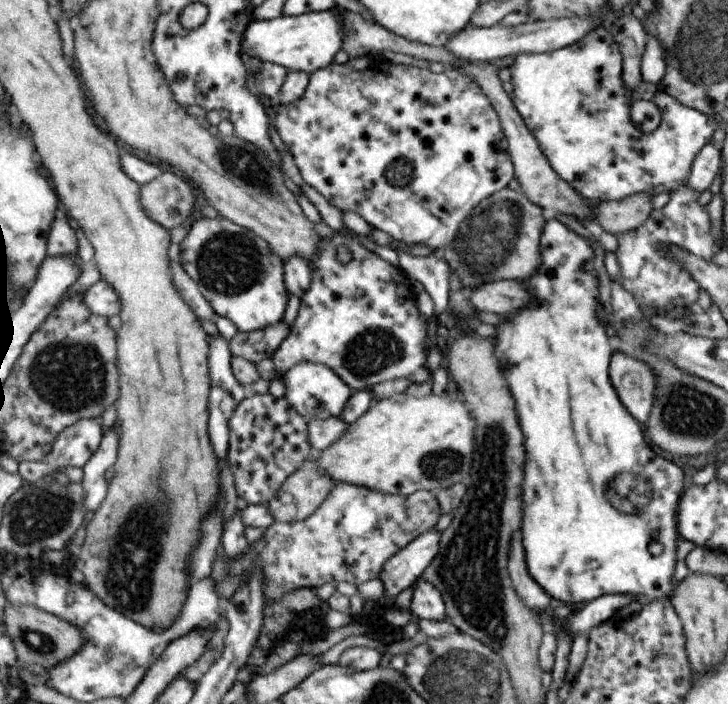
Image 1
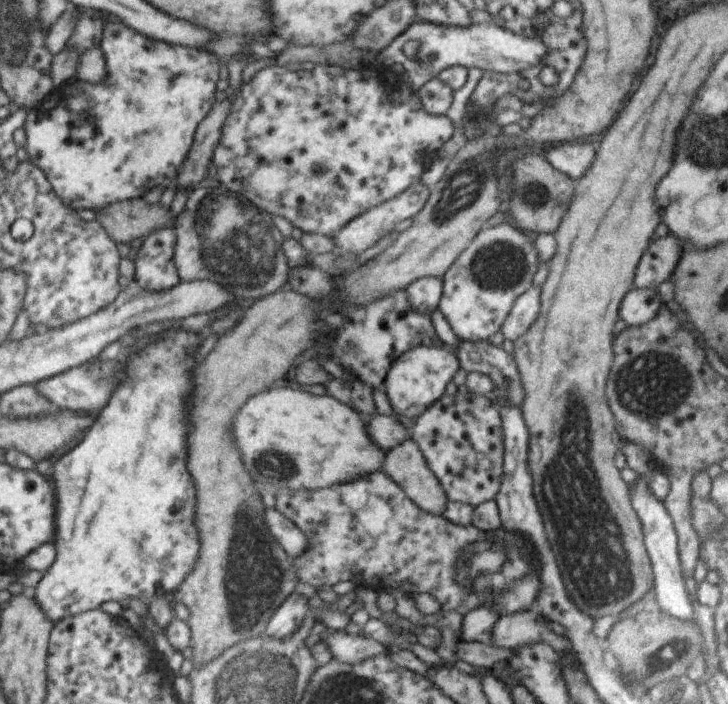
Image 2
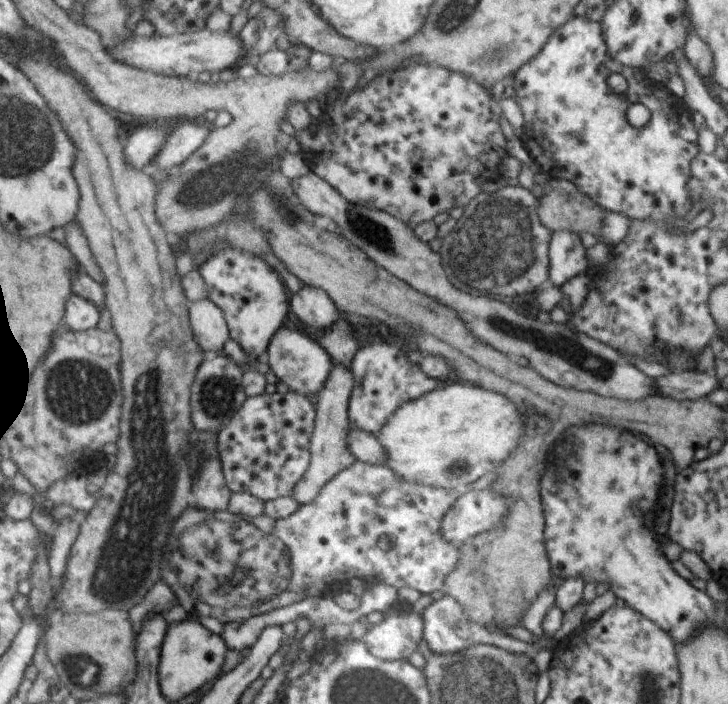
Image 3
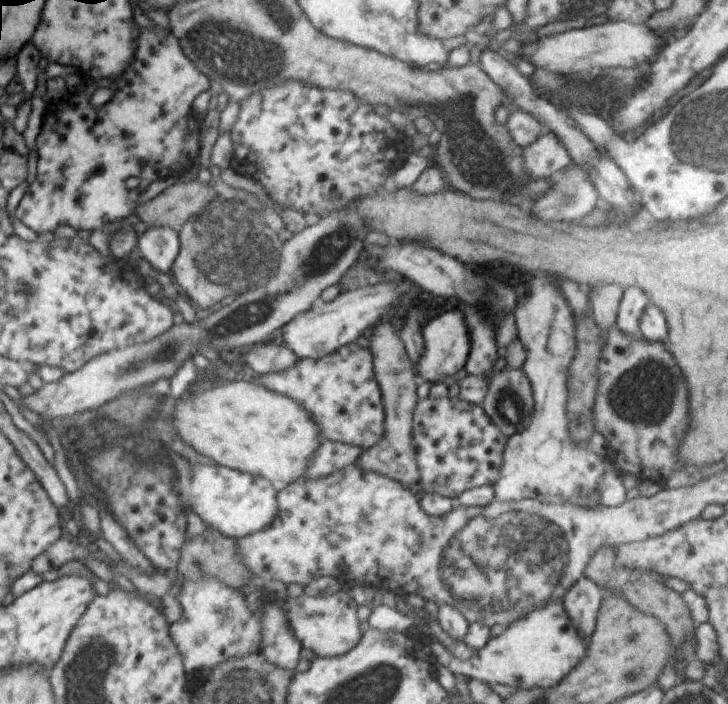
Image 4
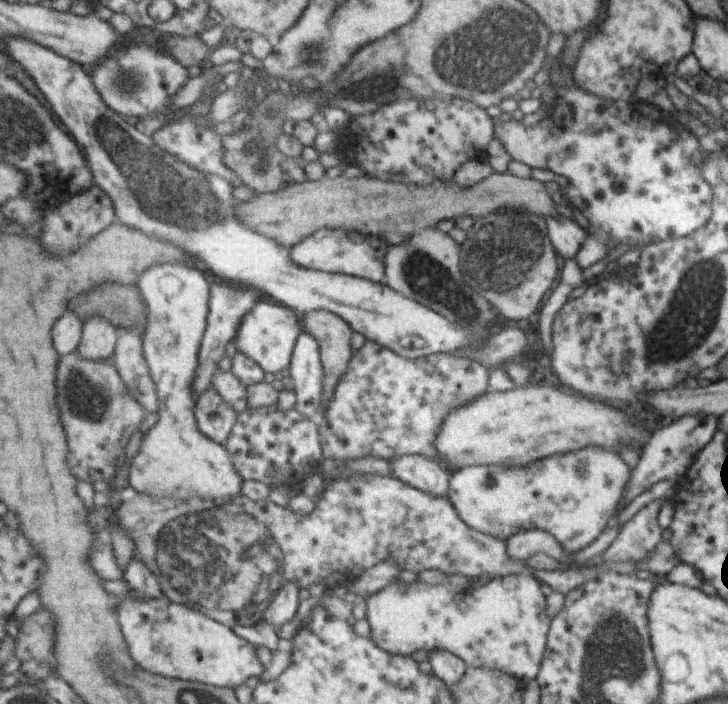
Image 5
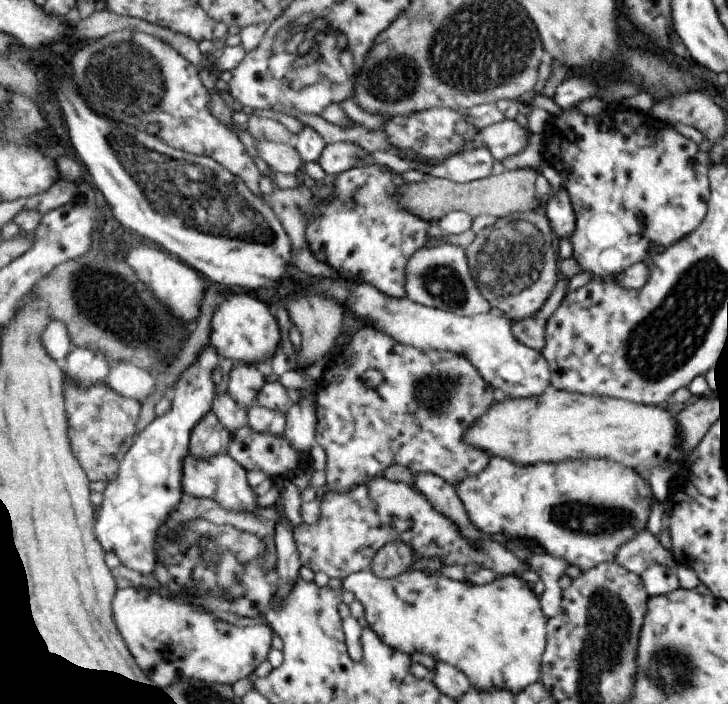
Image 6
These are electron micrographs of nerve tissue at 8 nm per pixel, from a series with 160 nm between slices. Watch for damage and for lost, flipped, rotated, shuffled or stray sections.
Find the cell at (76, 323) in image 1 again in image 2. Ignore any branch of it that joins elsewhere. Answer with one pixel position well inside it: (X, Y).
(664, 395)

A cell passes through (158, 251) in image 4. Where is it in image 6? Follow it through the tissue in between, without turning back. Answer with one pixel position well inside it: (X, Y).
(558, 209)

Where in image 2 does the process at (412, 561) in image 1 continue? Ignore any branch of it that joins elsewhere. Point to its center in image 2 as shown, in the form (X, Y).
(292, 542)

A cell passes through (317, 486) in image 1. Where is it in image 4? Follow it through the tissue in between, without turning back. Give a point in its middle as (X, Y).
(391, 456)

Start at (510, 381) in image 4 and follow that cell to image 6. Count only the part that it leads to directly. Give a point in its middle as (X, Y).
(210, 439)

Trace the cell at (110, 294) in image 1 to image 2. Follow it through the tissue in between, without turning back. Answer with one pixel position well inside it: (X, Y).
(639, 305)

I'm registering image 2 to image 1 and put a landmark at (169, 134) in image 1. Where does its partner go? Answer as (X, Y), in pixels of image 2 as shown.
(558, 134)

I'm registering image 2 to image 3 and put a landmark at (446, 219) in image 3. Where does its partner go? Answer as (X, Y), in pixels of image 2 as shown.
(281, 219)

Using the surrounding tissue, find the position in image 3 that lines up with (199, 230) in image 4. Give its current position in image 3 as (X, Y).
(528, 230)

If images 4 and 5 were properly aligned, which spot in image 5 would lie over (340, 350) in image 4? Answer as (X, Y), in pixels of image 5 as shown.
(387, 350)

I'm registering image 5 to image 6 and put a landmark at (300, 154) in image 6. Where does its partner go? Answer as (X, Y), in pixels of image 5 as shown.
(300, 154)

